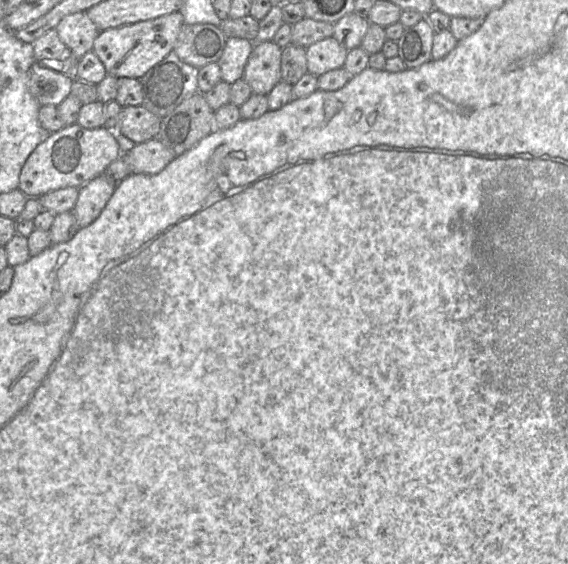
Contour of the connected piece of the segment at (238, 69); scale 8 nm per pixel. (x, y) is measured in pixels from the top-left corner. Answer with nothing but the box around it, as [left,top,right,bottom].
[217,38,254,84]

